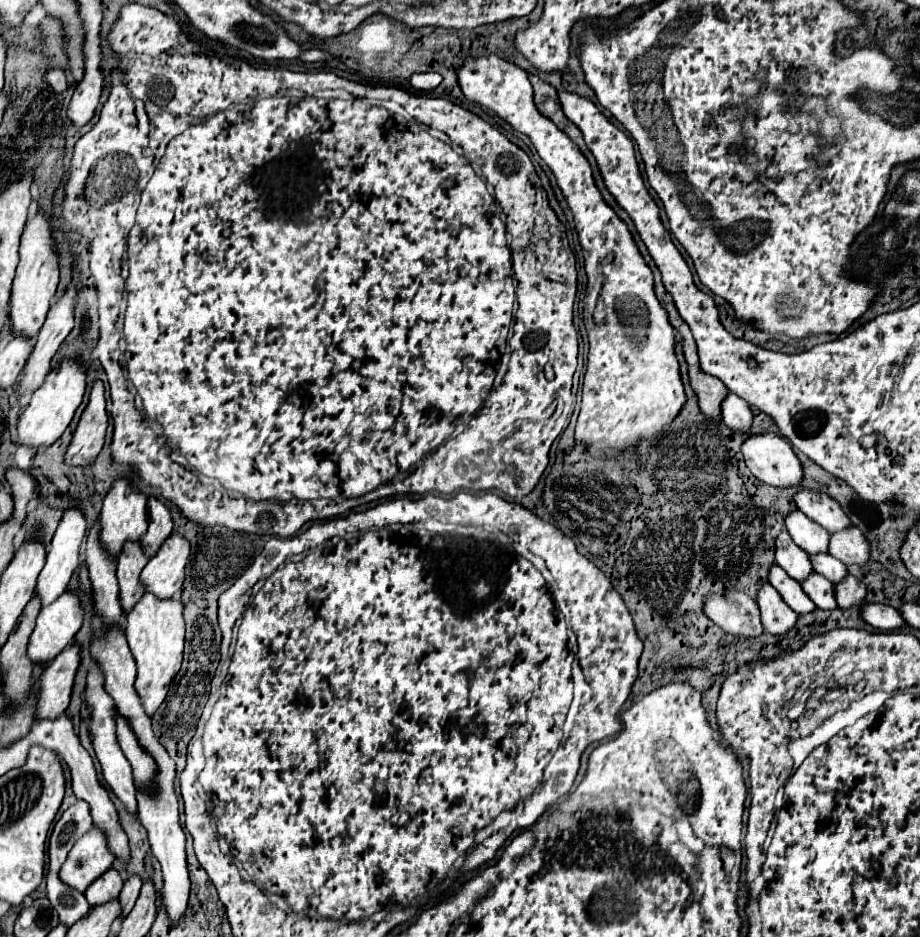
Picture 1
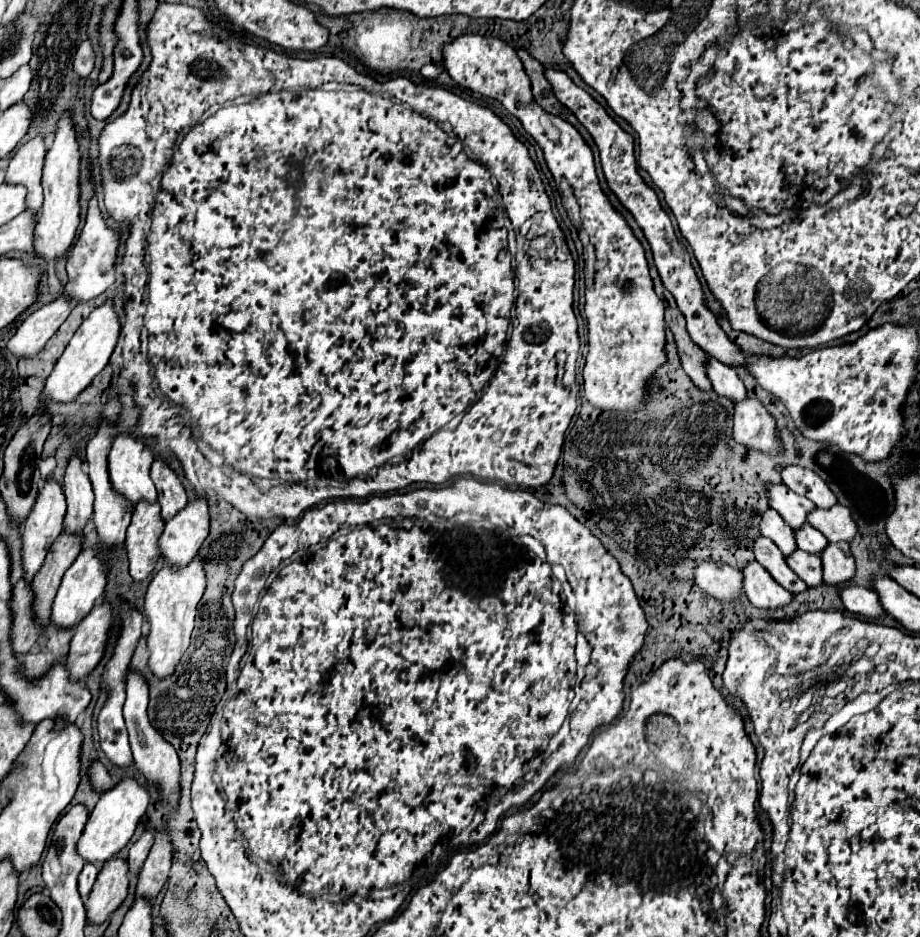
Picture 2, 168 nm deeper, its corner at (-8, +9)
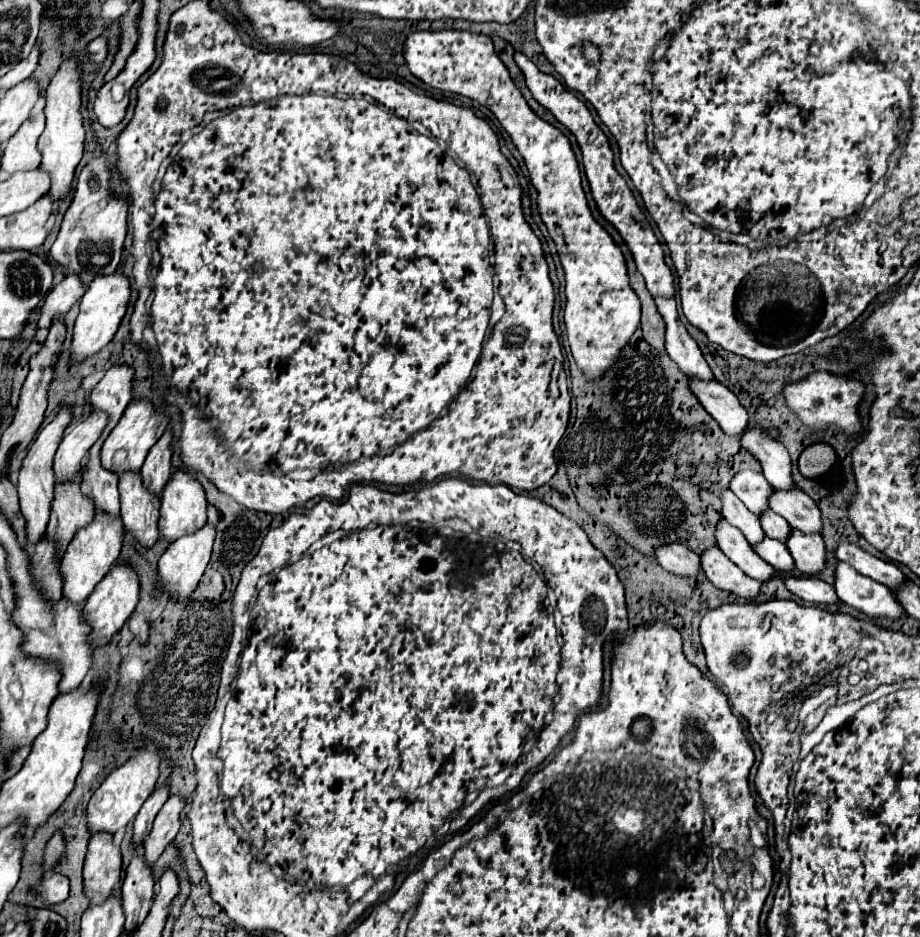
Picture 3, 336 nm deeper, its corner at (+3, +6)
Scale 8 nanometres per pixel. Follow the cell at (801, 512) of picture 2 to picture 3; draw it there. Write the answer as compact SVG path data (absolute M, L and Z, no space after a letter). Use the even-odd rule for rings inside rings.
M753 470L737 472L731 478L729 488L755 514L761 514L763 510L767 510L769 496L773 492L773 488L767 484L765 476L761 472L753 472Z

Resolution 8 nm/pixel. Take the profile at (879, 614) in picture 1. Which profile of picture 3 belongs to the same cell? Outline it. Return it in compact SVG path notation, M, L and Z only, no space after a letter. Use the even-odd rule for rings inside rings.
M787 576L785 588L797 598L813 604L841 604L833 586L815 576Z

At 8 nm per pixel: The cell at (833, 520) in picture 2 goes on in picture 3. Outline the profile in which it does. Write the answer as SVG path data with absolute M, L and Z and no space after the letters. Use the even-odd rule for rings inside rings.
M797 486L789 490L773 490L769 496L769 508L805 534L821 532L821 514L817 504Z

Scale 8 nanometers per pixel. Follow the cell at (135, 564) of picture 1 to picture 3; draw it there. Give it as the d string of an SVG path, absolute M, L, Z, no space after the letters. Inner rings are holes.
M125 472L119 476L121 494L121 520L125 530L131 532L143 546L153 546L159 538L159 500L141 480L139 472ZM153 504L153 508L149 508Z

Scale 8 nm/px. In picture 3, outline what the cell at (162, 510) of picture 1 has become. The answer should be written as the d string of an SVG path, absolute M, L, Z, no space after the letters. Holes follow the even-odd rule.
M167 430L149 450L145 464L141 468L143 484L153 494L159 494L171 476L171 456L173 456L171 444L173 444L173 432Z

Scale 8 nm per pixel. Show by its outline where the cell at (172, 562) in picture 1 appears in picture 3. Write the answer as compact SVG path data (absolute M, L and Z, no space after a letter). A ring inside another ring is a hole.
M177 470L161 492L161 536L173 542L183 534L199 530L205 522L207 502L203 486L193 474Z

